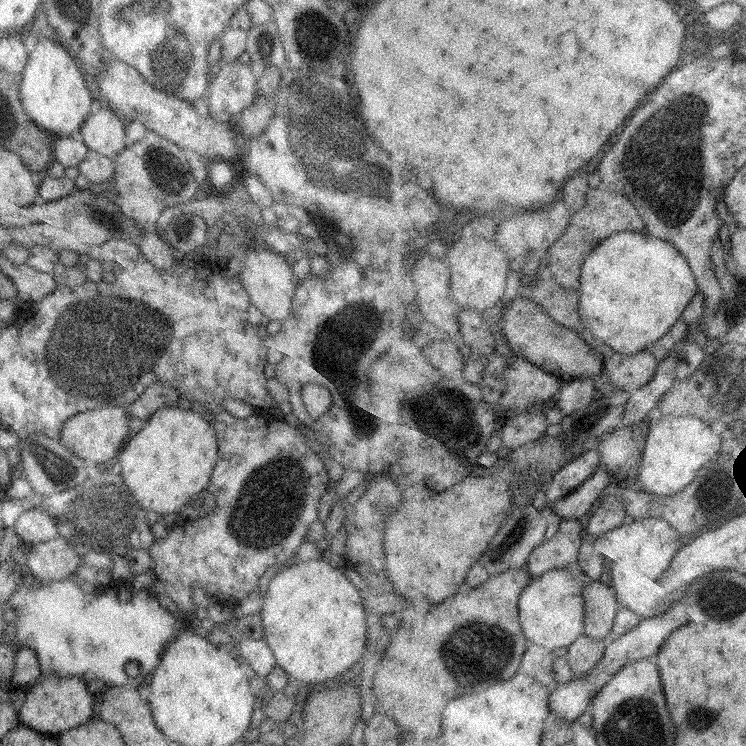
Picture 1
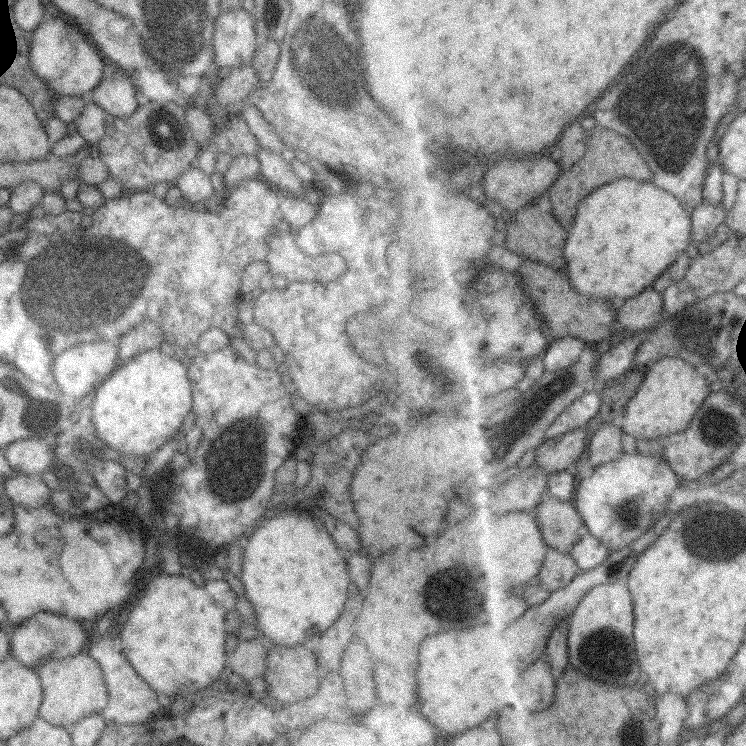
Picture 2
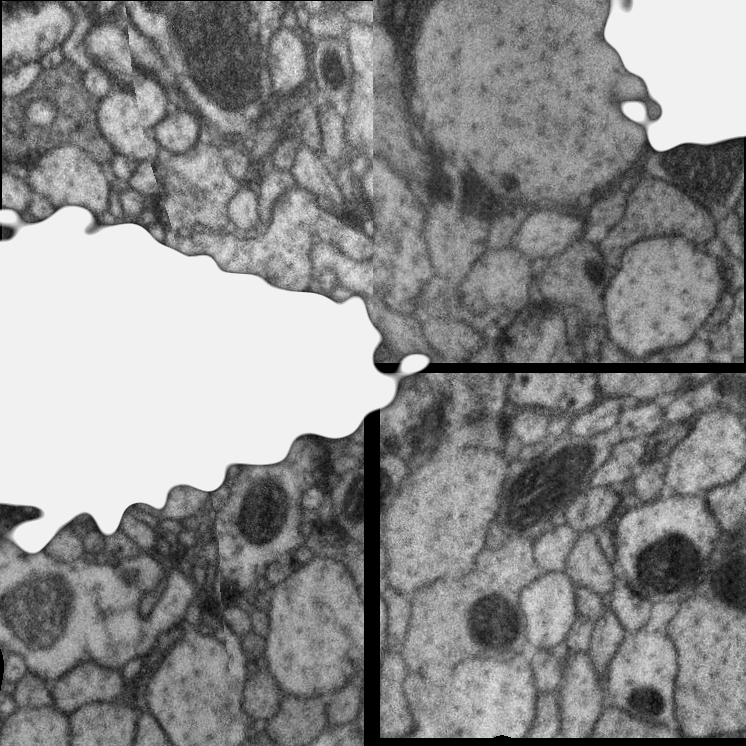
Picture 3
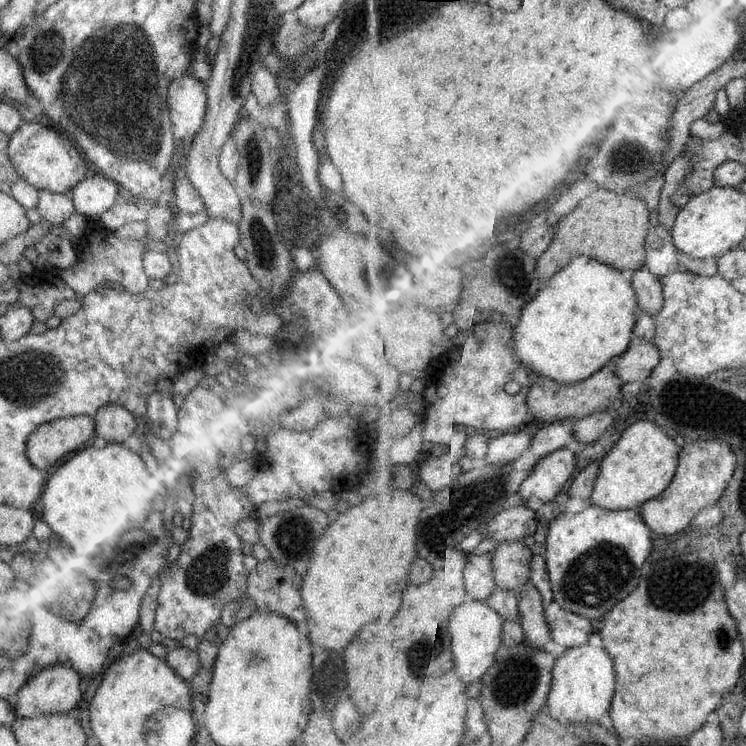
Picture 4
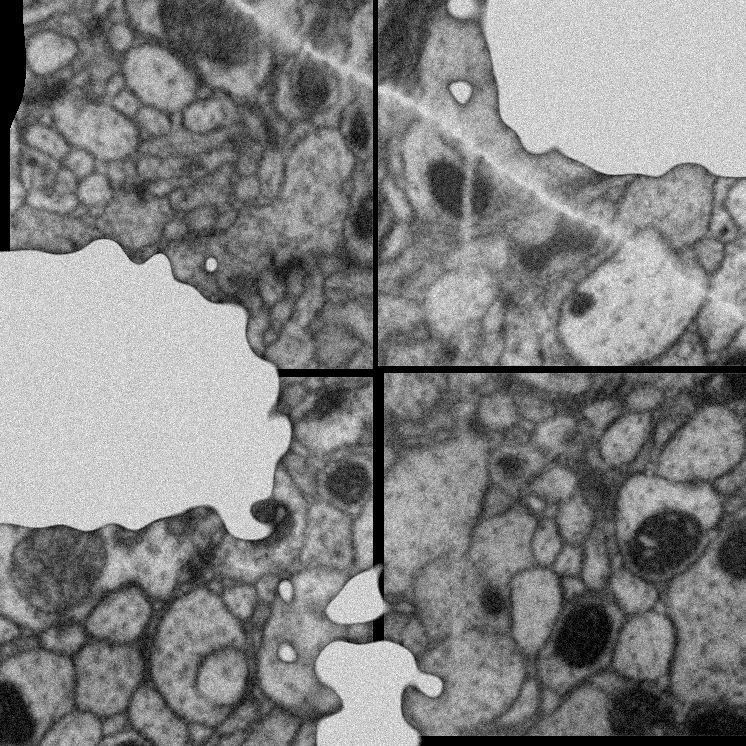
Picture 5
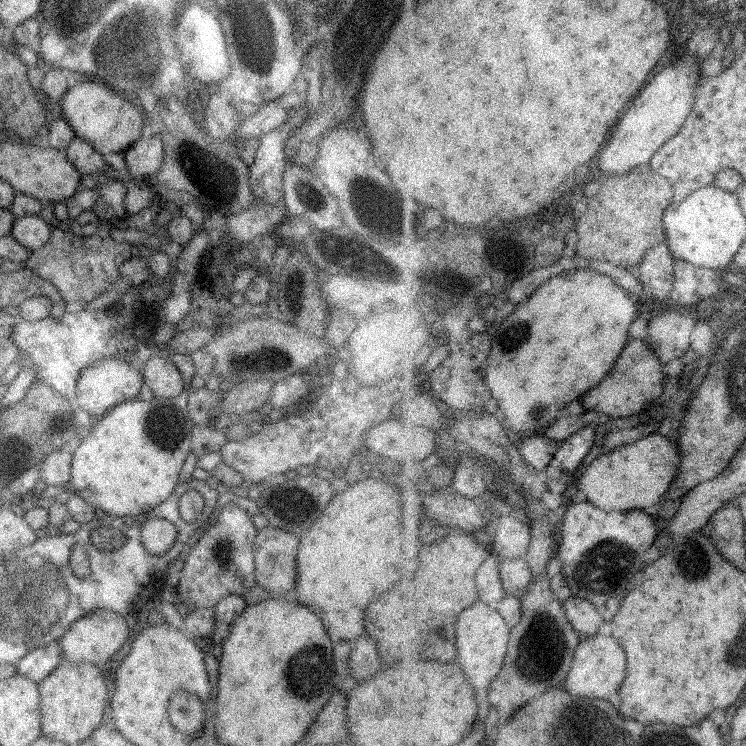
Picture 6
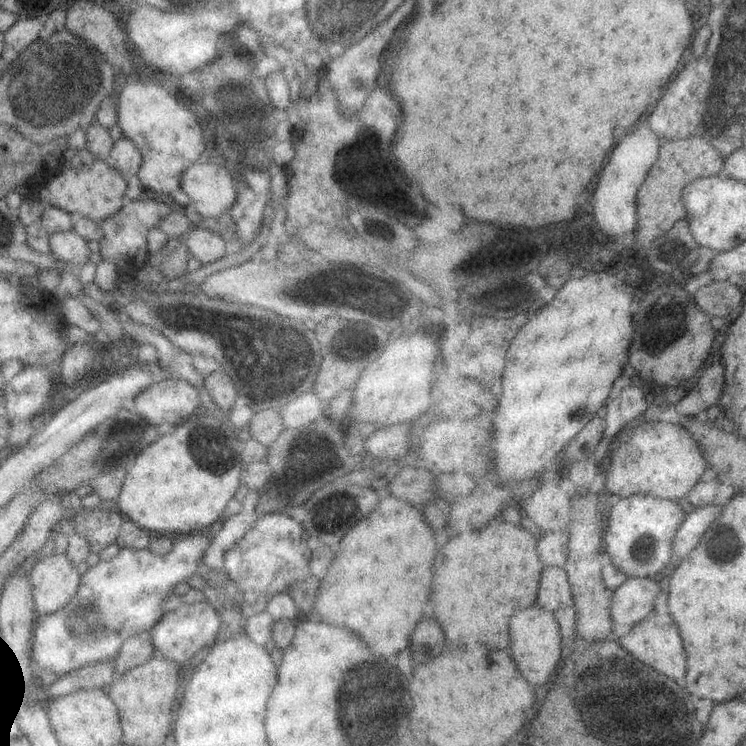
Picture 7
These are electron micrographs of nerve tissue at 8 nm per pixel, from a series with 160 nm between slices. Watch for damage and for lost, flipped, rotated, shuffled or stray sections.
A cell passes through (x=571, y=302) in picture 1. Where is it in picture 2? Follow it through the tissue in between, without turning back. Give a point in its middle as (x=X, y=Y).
(x=535, y=235)

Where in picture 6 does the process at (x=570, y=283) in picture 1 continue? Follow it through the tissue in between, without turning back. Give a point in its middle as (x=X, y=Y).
(x=624, y=221)

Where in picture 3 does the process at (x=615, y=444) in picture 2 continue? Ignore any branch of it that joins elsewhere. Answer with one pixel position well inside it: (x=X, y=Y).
(x=648, y=486)

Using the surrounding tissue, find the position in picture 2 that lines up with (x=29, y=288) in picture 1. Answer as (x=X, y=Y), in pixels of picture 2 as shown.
(x=16, y=229)

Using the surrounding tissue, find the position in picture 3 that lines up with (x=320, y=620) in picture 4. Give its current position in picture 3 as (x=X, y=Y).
(x=387, y=572)

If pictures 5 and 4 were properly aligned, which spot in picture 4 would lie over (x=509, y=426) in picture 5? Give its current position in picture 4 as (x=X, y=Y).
(x=430, y=486)

